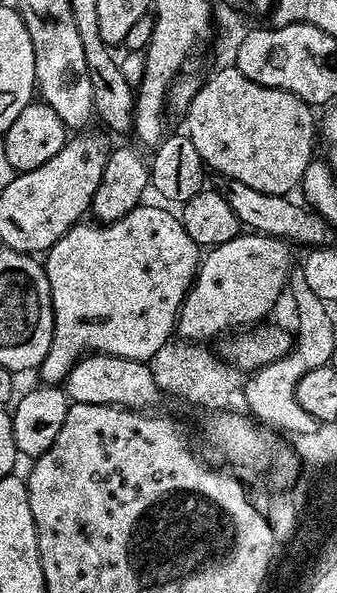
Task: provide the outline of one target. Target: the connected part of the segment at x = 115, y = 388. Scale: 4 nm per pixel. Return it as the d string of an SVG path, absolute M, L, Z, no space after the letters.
M92 353L82 357L72 367L64 382L67 398L74 403L93 405L116 405L139 411L154 407L160 397L160 390L153 378L149 364L133 361L116 355Z

